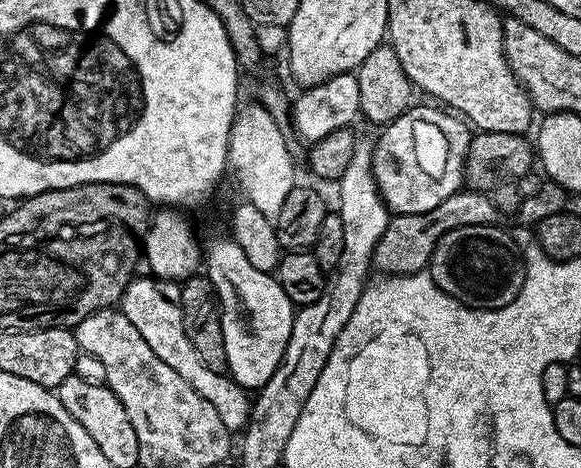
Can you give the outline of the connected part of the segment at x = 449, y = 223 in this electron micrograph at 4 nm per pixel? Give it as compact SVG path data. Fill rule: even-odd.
M470 189L454 191L449 197L445 197L445 201L441 201L441 205L428 209L425 213L392 214L388 218L385 233L381 235L381 241L377 243L374 270L387 275L415 275L430 264L431 254L437 249L437 241L441 241L445 233L465 225L494 224L495 218L495 202L490 194Z

